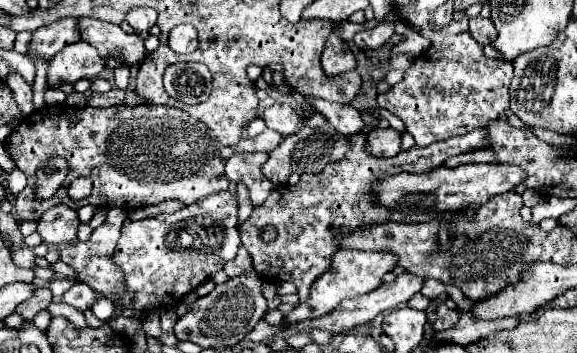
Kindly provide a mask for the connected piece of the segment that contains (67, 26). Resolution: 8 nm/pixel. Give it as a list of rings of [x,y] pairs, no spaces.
[[[62,18],[58,22],[52,22],[32,32],[28,54],[38,56],[38,58],[52,58],[64,46],[78,40],[80,40],[80,32],[76,26],[76,18]]]

